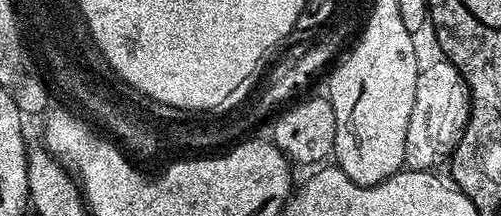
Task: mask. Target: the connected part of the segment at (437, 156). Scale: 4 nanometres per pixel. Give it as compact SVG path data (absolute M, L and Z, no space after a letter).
M444 60L433 68L420 71L414 91L414 107L410 111L410 127L406 129L406 155L408 169L432 171L449 160L462 139L470 116L470 90L468 82L456 68Z

